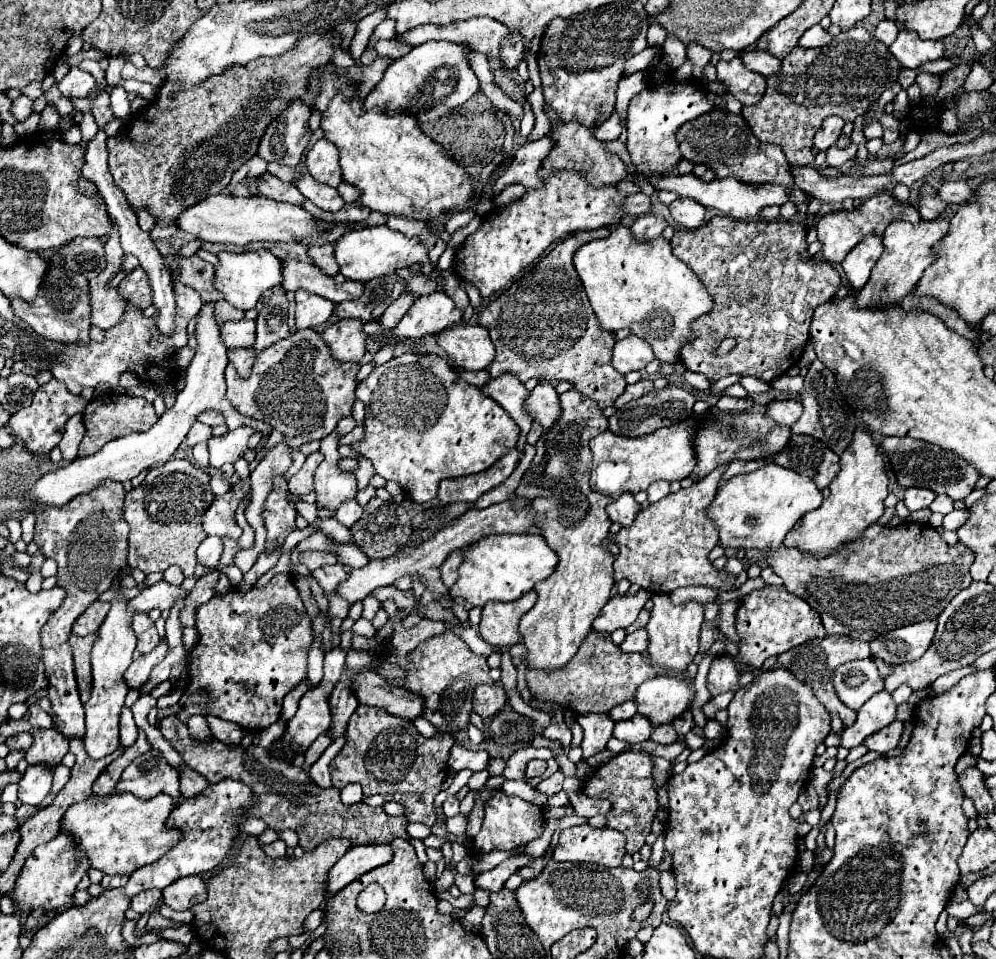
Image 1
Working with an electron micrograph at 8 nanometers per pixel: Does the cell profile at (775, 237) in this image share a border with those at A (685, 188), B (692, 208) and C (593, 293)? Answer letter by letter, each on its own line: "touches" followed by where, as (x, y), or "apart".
A: touches (738, 218)
B: touches (694, 228)
C: touches (705, 288)

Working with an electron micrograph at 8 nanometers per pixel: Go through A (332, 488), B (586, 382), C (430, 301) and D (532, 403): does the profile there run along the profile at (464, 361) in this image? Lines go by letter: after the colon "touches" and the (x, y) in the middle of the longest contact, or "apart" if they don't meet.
A: apart
B: touches (491, 342)
C: touches (446, 328)
D: apart

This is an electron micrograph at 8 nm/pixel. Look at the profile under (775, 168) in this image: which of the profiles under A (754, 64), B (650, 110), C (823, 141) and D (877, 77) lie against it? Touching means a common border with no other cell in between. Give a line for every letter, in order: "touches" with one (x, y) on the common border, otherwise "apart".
A: apart
B: touches (684, 125)
C: apart
D: touches (765, 142)

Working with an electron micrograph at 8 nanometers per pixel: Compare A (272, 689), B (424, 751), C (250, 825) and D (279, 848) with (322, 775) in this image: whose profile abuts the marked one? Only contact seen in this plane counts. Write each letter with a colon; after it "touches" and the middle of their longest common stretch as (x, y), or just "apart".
A: apart
B: touches (333, 758)
C: apart
D: apart

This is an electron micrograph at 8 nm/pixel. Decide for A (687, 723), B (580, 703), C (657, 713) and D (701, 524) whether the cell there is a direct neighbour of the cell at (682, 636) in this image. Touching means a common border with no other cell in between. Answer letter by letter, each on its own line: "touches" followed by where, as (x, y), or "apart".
A: apart
B: touches (652, 663)
C: touches (672, 672)
D: touches (660, 592)

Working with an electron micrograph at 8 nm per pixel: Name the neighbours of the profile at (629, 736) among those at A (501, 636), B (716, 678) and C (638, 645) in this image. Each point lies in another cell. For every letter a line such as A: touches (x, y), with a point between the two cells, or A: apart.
A: apart
B: apart
C: apart

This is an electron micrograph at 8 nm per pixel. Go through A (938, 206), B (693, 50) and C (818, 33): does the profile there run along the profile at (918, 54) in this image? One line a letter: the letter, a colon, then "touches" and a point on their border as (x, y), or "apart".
A: apart
B: apart
C: apart

